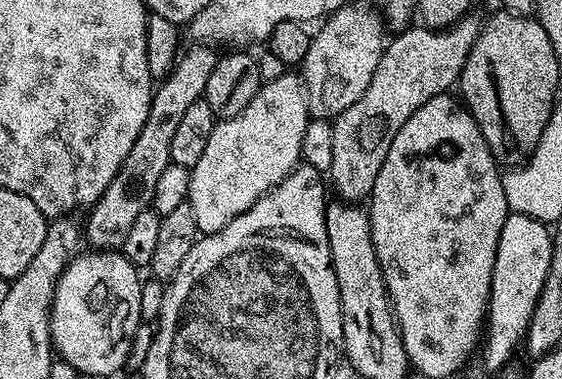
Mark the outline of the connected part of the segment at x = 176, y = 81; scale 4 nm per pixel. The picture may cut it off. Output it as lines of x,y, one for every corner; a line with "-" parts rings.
198,44
190,47
192,50
184,51
179,61
171,69
171,75
162,79
154,87
149,104
149,116
145,116
145,124
129,156
125,156
125,164
117,168
117,176
113,176
113,184
105,188
101,200
97,200
90,207
85,222
85,238
97,250
118,251
122,247
129,227
137,220
137,215
145,212
151,206
153,192
165,168
172,166
171,149
173,148
173,135
185,116
185,111
194,104
205,92
205,83
209,81
209,72
213,72
217,61
217,54
210,46

